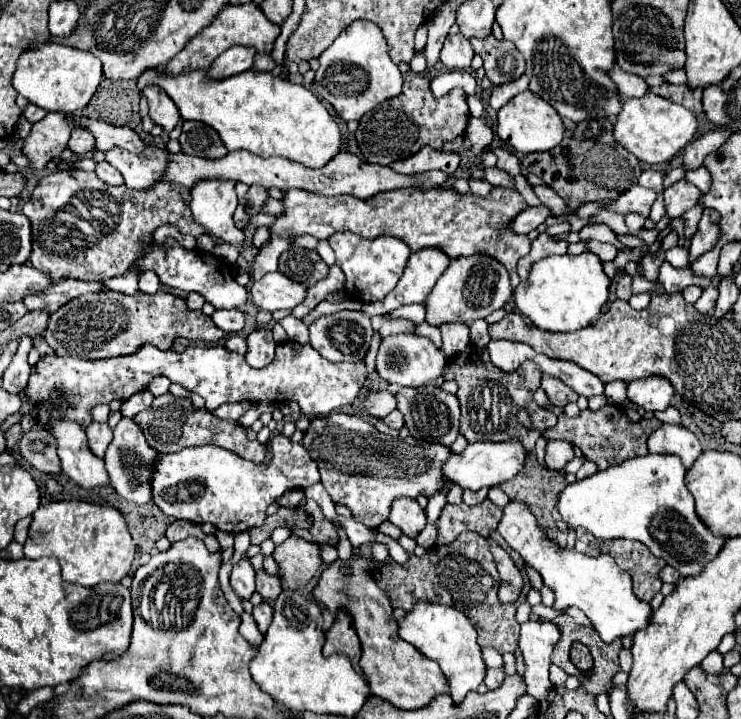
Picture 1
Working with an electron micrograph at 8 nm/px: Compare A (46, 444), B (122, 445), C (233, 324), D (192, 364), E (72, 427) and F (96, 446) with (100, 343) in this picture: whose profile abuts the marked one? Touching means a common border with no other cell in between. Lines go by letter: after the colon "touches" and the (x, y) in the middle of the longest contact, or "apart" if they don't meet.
A: apart
B: apart
C: touches (218, 326)
D: touches (113, 356)
E: apart
F: apart

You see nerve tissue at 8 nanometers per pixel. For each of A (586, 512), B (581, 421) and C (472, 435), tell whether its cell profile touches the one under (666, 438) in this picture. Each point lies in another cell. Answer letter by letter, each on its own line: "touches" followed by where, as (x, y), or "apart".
A: touches (670, 454)
B: touches (650, 434)
C: apart

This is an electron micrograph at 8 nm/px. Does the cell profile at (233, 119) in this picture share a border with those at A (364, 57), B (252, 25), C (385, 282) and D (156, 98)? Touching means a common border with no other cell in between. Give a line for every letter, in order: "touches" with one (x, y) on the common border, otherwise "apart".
A: touches (316, 93)
B: touches (182, 74)
C: apart
D: touches (167, 94)

